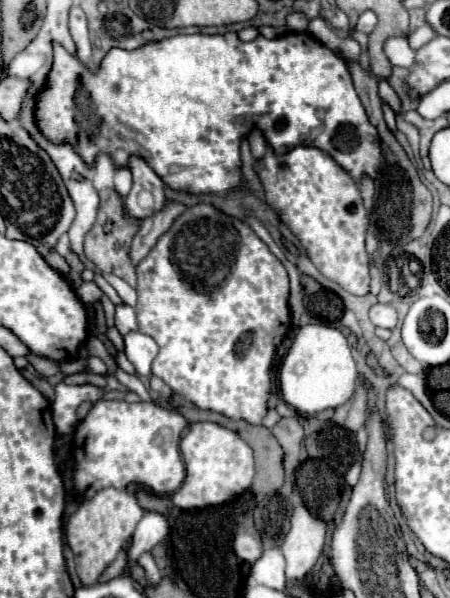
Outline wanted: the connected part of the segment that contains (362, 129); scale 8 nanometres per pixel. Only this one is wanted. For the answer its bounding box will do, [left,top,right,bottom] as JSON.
[35,31,381,197]

